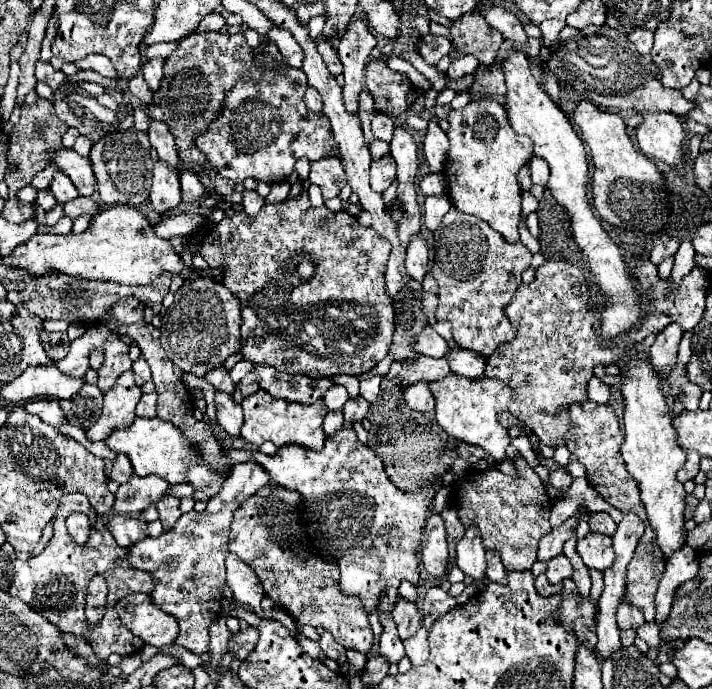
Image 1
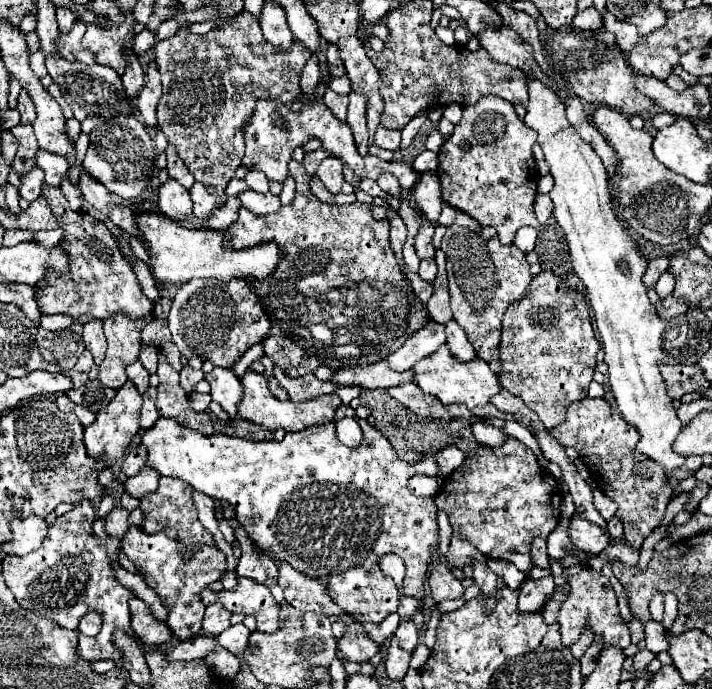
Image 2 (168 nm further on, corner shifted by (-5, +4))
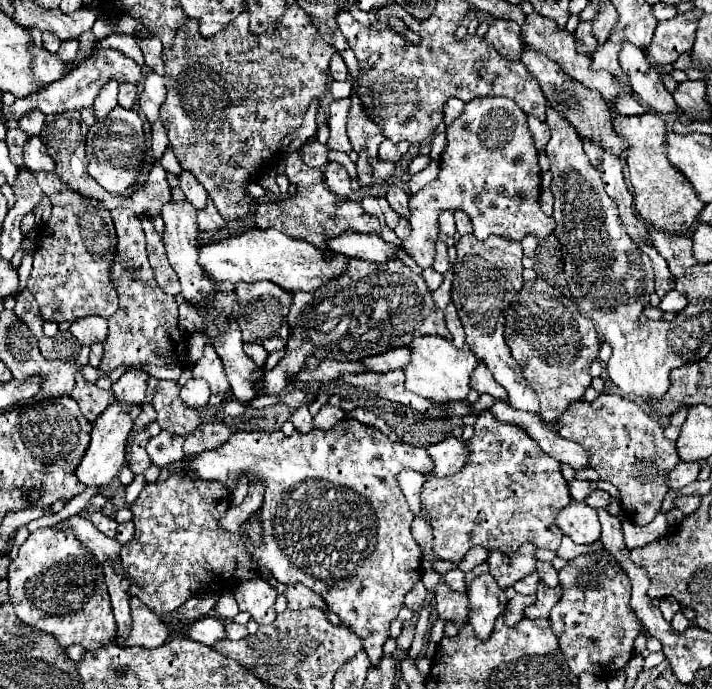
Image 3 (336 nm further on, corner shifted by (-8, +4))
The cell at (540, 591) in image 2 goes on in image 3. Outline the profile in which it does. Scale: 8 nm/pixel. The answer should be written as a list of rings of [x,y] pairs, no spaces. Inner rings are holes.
[[[515,594],[515,598],[509,600],[507,610],[505,610],[505,624],[515,626],[523,616],[525,616],[525,608],[529,608],[535,600],[535,594],[531,596],[523,596],[523,594]]]

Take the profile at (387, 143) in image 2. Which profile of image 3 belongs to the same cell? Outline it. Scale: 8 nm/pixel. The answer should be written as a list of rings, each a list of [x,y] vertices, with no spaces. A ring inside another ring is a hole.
[[[383,140],[381,146],[379,146],[379,158],[381,160],[391,160],[391,162],[397,162],[403,154],[407,152],[407,144],[393,144],[391,140]]]

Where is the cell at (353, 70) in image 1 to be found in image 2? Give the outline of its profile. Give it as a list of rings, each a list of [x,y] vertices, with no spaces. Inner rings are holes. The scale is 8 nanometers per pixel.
[[[350,92],[350,106],[348,106],[348,126],[352,130],[356,148],[362,156],[368,154],[368,128],[366,128],[366,98],[362,92]]]

